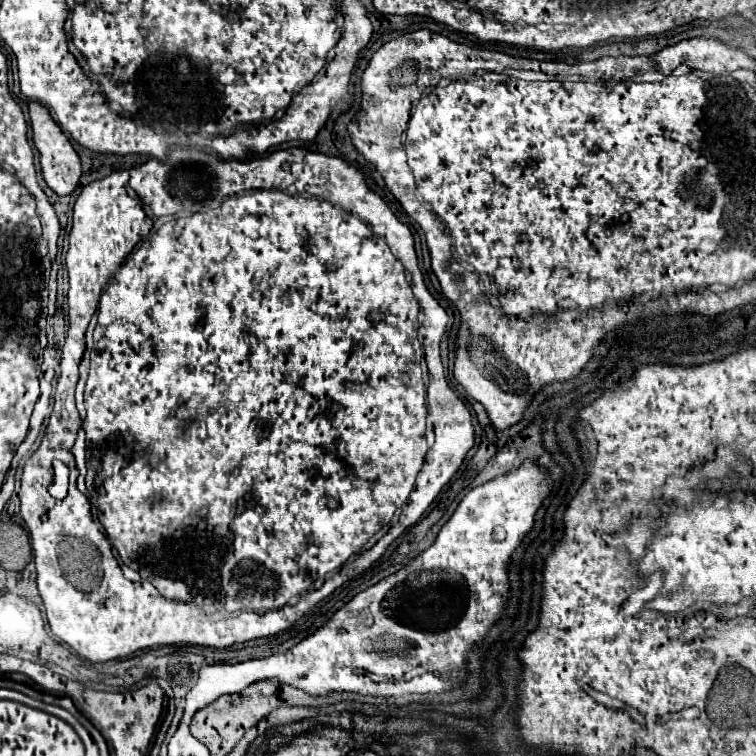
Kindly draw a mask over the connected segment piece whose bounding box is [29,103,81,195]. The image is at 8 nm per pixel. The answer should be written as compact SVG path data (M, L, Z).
M29 103L29 119L31 119L31 127L33 127L33 143L35 143L35 147L37 147L39 155L41 155L41 169L43 169L45 183L57 195L69 195L77 187L79 177L81 177L79 155L75 153L69 139L61 131L61 127L53 121L49 111L41 103Z

